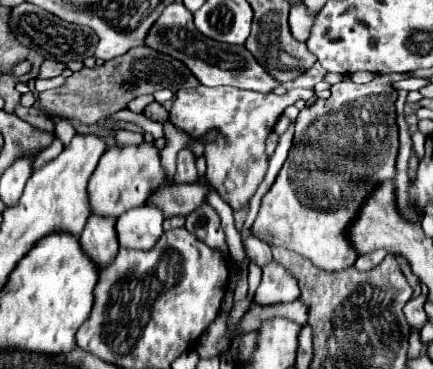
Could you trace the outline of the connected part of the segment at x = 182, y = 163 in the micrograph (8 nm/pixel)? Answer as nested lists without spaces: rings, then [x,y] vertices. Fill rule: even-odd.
[[[185,148],[178,153],[173,179],[195,179],[195,157],[190,149]]]

